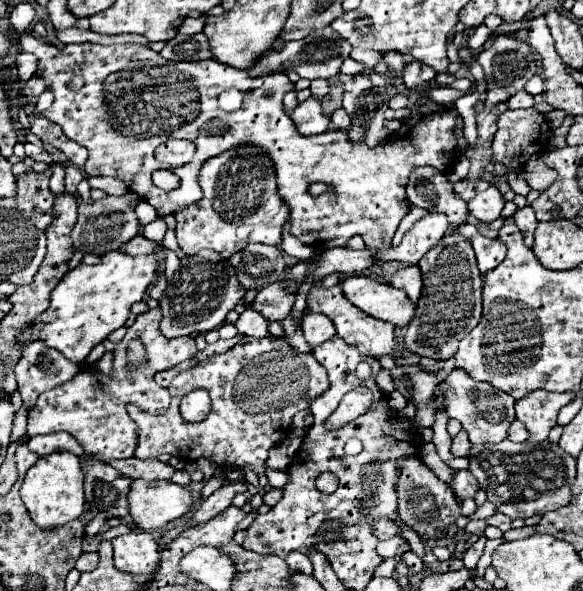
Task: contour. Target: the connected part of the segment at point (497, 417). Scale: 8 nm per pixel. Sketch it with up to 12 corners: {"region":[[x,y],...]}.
{"region":[[457,367],[437,385],[471,443],[499,443],[515,399]]}

